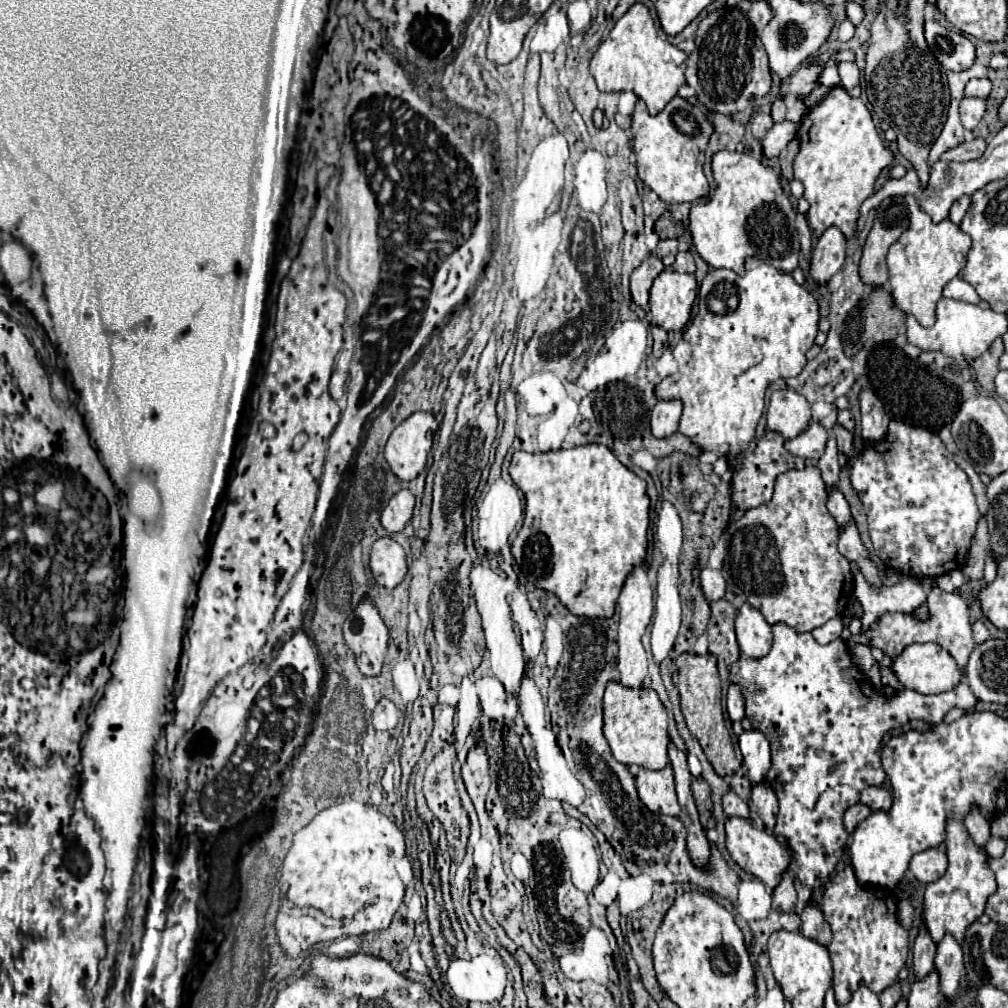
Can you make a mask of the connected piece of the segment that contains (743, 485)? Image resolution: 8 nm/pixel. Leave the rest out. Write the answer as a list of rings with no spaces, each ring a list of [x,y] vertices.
[[[766,432],[752,454],[748,454],[742,462],[742,468],[734,472],[732,476],[732,504],[742,510],[756,508],[770,500],[770,488],[774,486],[774,480],[780,472],[788,472],[790,468],[804,468],[804,460],[792,456],[788,450],[784,450],[784,438],[776,432]]]

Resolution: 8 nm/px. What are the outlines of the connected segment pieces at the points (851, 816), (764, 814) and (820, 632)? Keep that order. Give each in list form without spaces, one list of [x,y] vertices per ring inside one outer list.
[[[854,804],[854,806],[850,806],[850,808],[846,810],[846,814],[844,814],[844,826],[846,826],[846,830],[852,834],[852,832],[856,830],[856,826],[858,826],[864,818],[868,818],[868,816],[870,816],[868,806],[864,806],[864,804]]]
[[[760,782],[760,784],[754,784],[752,786],[752,796],[750,796],[752,804],[756,806],[756,812],[758,816],[762,818],[764,826],[768,830],[774,828],[776,824],[776,814],[778,814],[778,800],[776,800],[776,794],[774,790],[770,788],[768,782]]]
[[[836,616],[836,618],[828,620],[824,626],[818,626],[816,630],[812,630],[812,636],[814,636],[814,640],[816,640],[816,642],[820,642],[820,644],[828,644],[828,642],[832,642],[832,640],[840,638],[842,628],[844,628],[842,618],[840,618],[840,616]]]

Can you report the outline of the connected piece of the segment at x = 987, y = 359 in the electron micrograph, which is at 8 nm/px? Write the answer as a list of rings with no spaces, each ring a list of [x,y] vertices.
[[[996,338],[996,342],[992,342],[992,346],[974,362],[974,374],[976,380],[980,382],[980,386],[984,390],[988,390],[992,396],[994,394],[994,376],[998,374],[998,360],[1004,354],[1004,344],[1002,338]]]

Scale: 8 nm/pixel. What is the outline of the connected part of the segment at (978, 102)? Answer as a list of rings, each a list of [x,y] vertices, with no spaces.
[[[962,98],[960,100],[960,116],[962,116],[962,126],[966,130],[976,128],[984,112],[986,112],[986,98]]]

